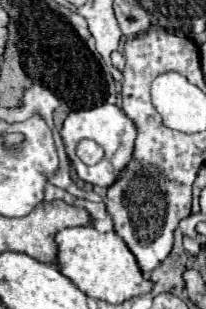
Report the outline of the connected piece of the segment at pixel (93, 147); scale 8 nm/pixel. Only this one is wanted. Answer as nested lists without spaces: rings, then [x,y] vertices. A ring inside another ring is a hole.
[[[82,140],[80,144],[78,144],[78,156],[80,156],[80,160],[84,162],[84,164],[96,164],[100,158],[102,158],[102,148],[96,144],[96,142],[92,142],[92,140]]]

